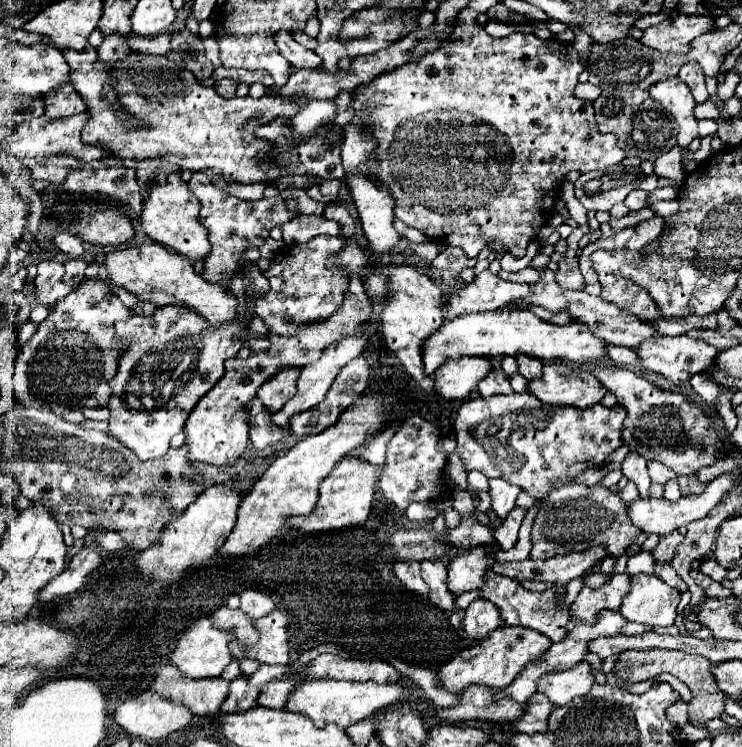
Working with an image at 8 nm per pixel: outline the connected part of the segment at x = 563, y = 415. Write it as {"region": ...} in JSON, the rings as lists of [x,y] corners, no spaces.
{"region":[[[532,394],[488,396],[488,398],[474,398],[462,404],[454,432],[458,440],[458,452],[466,470],[480,470],[488,478],[504,478],[520,486],[534,498],[542,500],[548,494],[552,482],[556,480],[566,482],[586,468],[600,468],[606,462],[606,458],[622,446],[620,430],[624,416],[626,410],[622,406],[616,406],[612,410],[602,404],[596,404],[592,408],[580,410],[574,406],[544,406]]]}

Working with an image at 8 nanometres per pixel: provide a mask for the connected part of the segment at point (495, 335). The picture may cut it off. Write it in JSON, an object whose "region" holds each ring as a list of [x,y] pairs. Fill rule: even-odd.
{"region":[[[504,308],[496,312],[464,314],[460,318],[444,322],[444,326],[424,342],[422,358],[424,358],[426,374],[432,374],[446,358],[456,358],[456,356],[502,358],[502,356],[514,356],[514,354],[528,354],[542,362],[560,360],[560,362],[592,364],[592,362],[608,360],[606,346],[608,342],[596,338],[592,330],[584,326],[584,322],[576,322],[574,318],[568,322],[568,326],[556,326],[540,320],[526,308]]]}

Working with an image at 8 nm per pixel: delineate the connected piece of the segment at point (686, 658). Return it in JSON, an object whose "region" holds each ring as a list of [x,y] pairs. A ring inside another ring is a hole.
{"region":[[[626,650],[618,656],[618,664],[614,668],[614,674],[618,674],[626,682],[644,682],[648,678],[654,678],[662,672],[668,672],[682,680],[690,690],[692,690],[692,700],[688,702],[688,716],[692,724],[704,724],[710,718],[718,718],[724,712],[724,694],[716,686],[714,674],[712,674],[712,664],[708,658],[700,654],[690,654],[684,650]]]}

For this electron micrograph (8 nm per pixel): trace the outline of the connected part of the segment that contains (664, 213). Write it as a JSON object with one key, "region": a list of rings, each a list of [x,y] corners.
{"region":[[[668,200],[668,202],[658,202],[652,206],[652,210],[656,210],[656,214],[660,214],[662,218],[672,216],[676,210],[680,210],[680,202],[678,200]]]}

